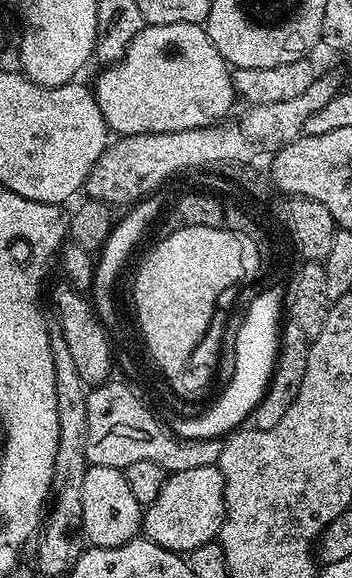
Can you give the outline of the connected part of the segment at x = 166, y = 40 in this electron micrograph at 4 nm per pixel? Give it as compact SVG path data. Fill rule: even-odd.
M187 22L150 24L127 46L123 58L100 69L95 83L99 110L110 133L118 137L152 132L186 132L188 128L208 128L216 125L229 112L235 101L233 73L230 65L215 50L204 27Z

